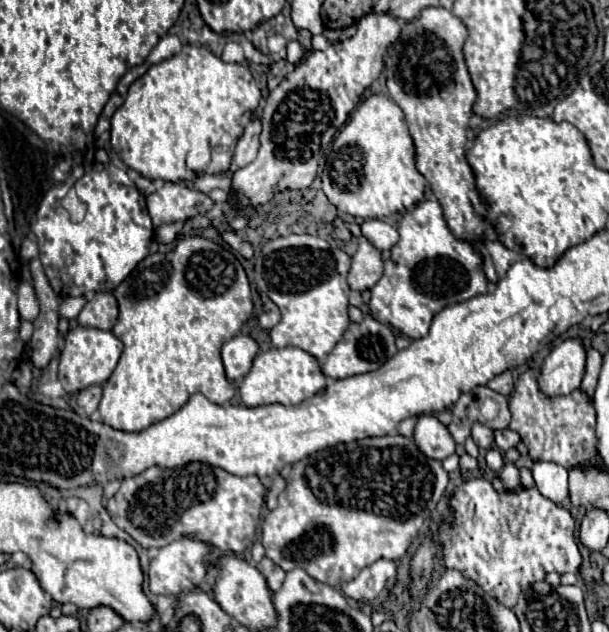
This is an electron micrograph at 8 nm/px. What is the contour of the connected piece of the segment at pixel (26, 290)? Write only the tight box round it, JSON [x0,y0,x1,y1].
[17,281,39,321]

